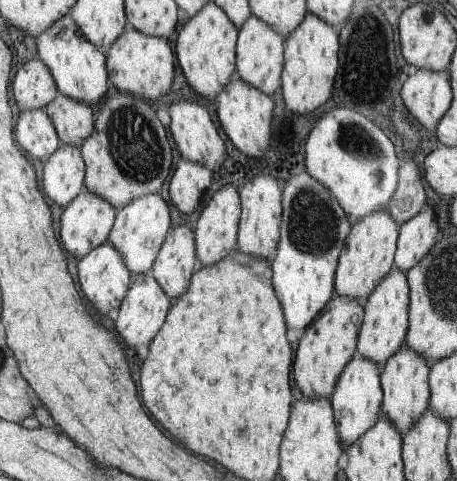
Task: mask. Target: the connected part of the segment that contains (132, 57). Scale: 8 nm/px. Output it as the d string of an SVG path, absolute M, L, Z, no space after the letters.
M128 23L118 41L108 51L108 74L119 92L147 98L156 104L172 88L174 80L174 54L170 46L158 37L149 37Z

